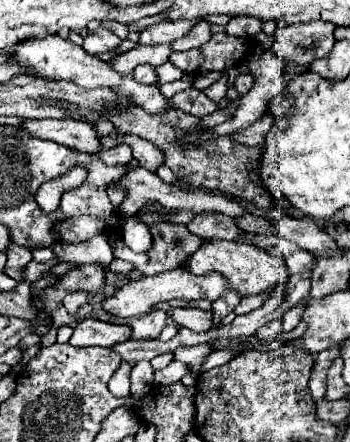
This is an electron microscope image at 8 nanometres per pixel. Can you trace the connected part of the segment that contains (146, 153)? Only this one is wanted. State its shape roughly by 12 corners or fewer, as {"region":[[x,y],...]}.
{"region":[[136,134],[100,136],[102,148],[128,144],[140,166],[156,172],[162,152]]}

